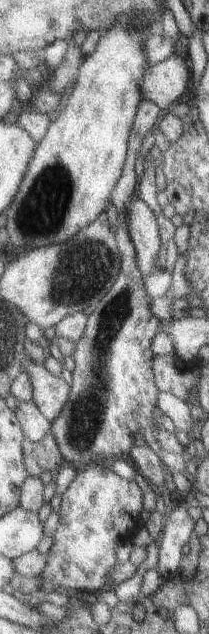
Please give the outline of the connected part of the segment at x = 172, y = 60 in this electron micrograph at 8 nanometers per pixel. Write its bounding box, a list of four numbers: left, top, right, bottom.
[141,54,189,113]

